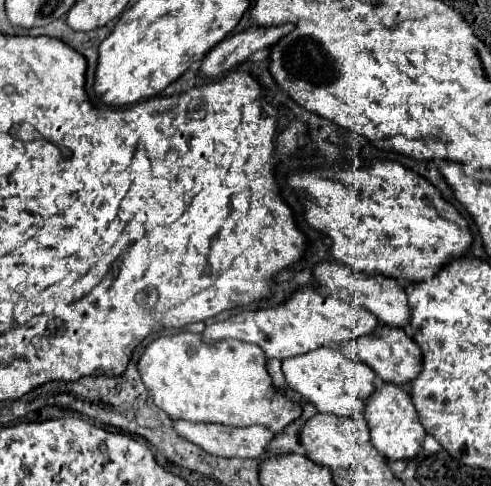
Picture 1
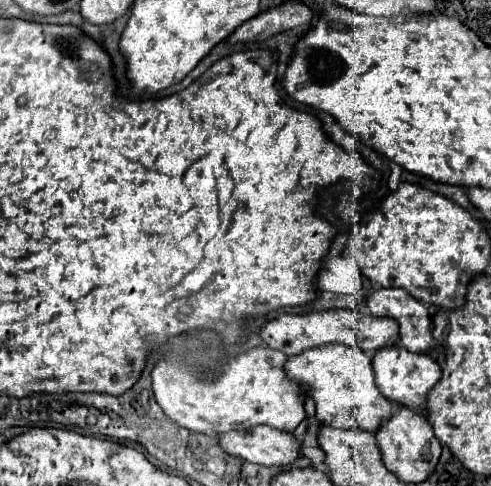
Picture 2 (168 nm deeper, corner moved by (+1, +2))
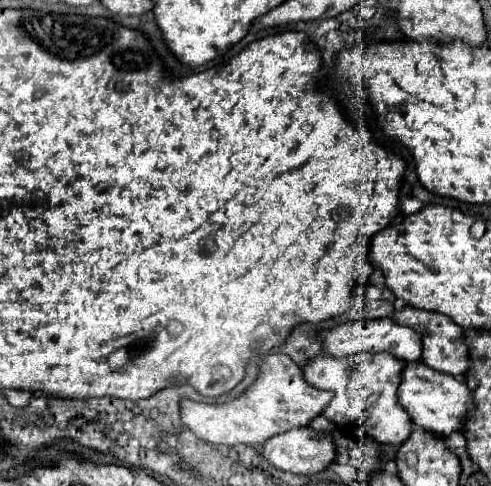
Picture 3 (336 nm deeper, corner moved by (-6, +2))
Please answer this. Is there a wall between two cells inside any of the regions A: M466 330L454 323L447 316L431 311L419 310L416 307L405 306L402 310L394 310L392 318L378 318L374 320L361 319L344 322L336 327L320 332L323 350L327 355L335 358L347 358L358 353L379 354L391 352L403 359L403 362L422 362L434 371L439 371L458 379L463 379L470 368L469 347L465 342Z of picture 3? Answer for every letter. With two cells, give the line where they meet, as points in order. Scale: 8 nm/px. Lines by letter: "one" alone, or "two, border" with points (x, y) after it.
A: two, border (392, 318), (399, 323), (410, 326), (419, 333), (421, 360)

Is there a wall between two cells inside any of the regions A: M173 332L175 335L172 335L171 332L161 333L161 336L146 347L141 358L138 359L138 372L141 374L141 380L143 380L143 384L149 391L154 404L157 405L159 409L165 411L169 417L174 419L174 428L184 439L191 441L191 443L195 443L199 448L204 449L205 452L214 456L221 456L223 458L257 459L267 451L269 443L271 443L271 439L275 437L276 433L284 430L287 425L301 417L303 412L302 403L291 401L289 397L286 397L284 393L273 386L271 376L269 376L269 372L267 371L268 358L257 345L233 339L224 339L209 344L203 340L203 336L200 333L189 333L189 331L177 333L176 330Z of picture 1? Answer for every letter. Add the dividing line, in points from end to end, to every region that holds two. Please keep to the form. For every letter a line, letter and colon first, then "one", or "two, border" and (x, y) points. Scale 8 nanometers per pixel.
A: two, border (174, 420), (213, 422), (231, 426), (262, 424), (274, 434)

